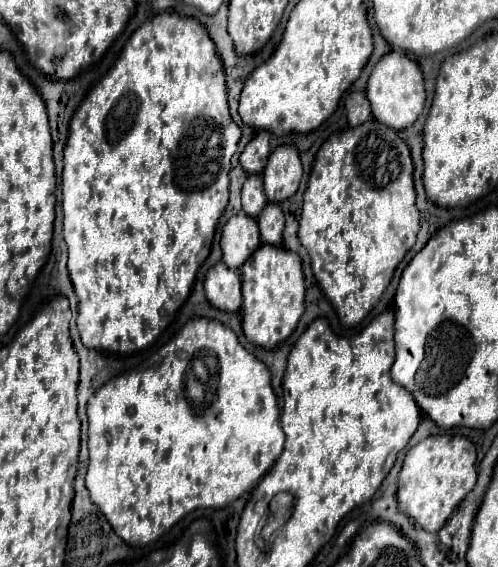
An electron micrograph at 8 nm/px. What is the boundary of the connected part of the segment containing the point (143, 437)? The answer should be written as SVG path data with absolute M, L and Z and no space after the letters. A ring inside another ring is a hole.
M206 317L192 319L170 343L140 367L120 373L96 389L88 399L86 411L90 449L86 487L90 499L102 509L112 529L128 545L146 545L158 539L194 509L222 509L230 505L262 479L284 449L284 431L280 427L280 409L270 383L270 369L238 343L238 337L230 327ZM198 351L210 351L220 367L216 399L202 407L188 401L184 383L192 355Z

